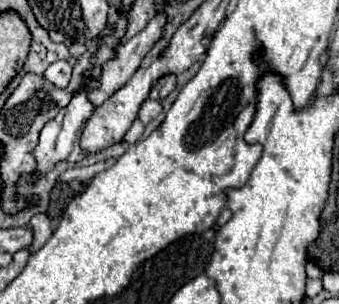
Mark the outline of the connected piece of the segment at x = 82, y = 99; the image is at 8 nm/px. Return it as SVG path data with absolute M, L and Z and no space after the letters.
M78 93L68 107L60 109L60 113L50 123L44 125L38 147L34 149L34 155L38 161L36 173L46 173L58 161L68 159L76 133L82 127L82 123L90 119L92 111L94 111L94 105L86 99L86 93Z

